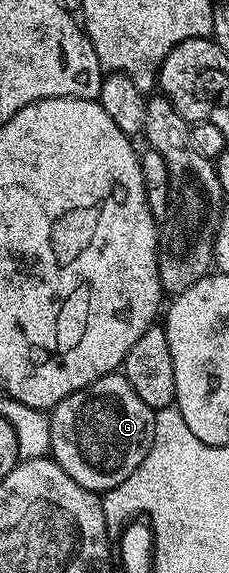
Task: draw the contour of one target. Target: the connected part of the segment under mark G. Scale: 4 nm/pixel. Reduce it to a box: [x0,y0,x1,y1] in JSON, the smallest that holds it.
[48,373,156,493]

